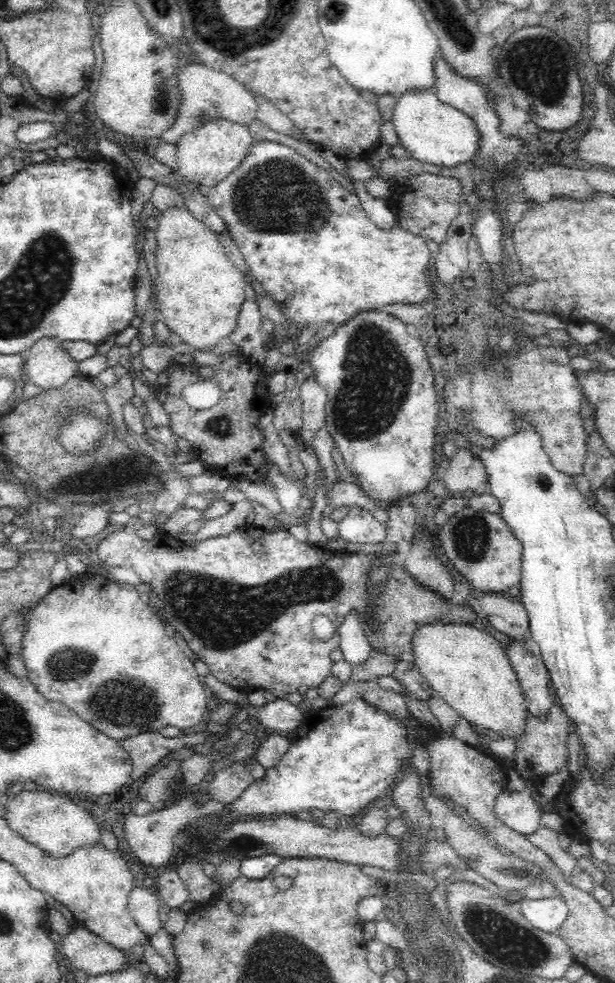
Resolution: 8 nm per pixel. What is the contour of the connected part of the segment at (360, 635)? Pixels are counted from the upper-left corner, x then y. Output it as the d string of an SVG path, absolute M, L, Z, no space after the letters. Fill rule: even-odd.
M353 609L341 626L337 629L340 637L340 650L346 662L350 664L363 663L372 655L368 637L362 629L362 615Z

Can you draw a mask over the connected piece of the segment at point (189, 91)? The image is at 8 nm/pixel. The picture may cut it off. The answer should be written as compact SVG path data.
M191 62L177 73L177 90L180 96L178 115L160 140L176 145L186 133L202 128L214 120L230 120L248 127L257 118L258 104L255 96L242 84L224 72L213 70L204 64Z

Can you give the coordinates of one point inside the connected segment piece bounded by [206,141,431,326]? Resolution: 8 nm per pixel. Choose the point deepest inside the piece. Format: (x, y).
(306, 240)

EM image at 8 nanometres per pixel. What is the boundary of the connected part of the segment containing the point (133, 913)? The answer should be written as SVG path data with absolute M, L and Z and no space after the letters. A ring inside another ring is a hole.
M134 887L129 894L127 909L134 922L142 929L148 938L154 936L163 924L158 915L160 900L154 890L140 889Z

